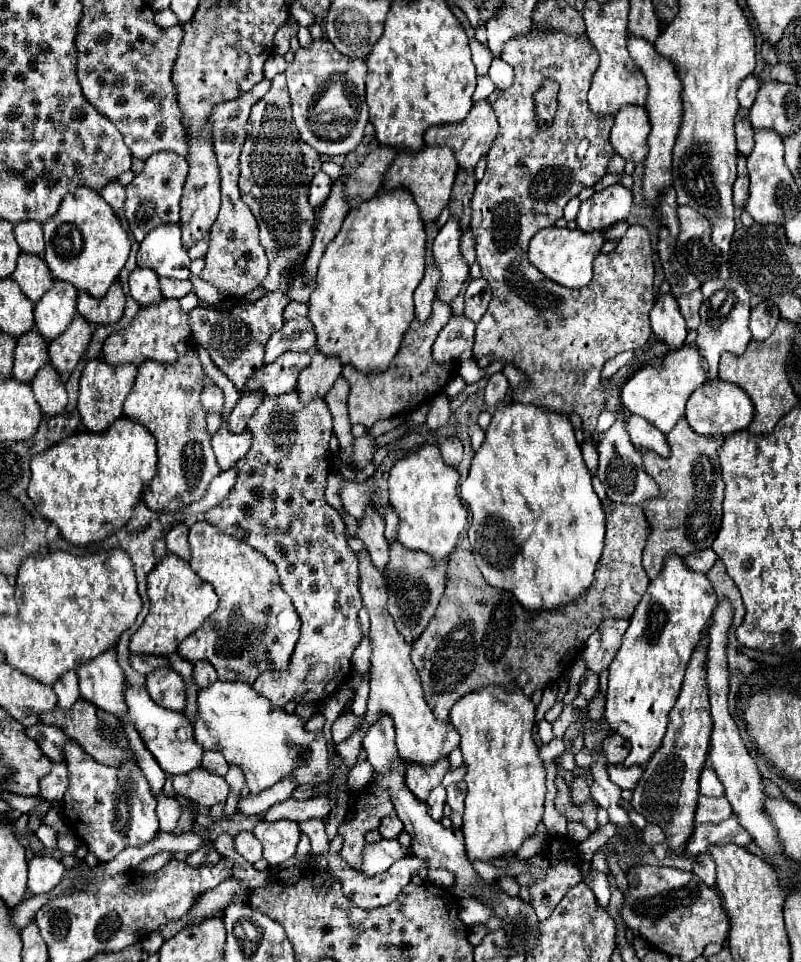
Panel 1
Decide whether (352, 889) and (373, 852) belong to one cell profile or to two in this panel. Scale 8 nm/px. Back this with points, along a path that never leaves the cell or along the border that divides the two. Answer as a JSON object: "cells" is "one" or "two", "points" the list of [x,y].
{"cells":"two","points":[[358,869],[360,873],[366,874],[366,877],[373,877],[375,874],[385,873],[395,862],[414,855]]}

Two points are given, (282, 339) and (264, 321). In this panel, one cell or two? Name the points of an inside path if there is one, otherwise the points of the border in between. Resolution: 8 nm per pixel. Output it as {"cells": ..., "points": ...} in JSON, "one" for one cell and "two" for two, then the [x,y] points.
{"cells":"two","points":[[264,365],[263,360],[265,346],[267,345],[269,338],[275,332],[277,332],[277,330],[280,330],[283,327],[284,321]]}

